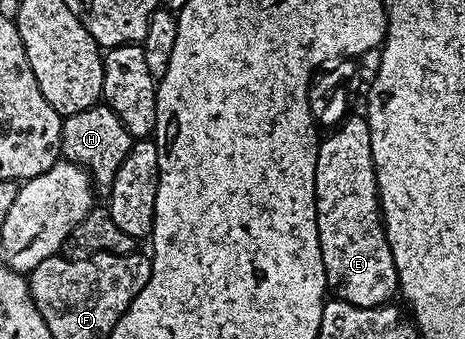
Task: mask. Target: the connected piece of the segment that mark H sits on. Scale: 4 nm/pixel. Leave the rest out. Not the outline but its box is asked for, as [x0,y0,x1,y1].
[60,103,133,190]

